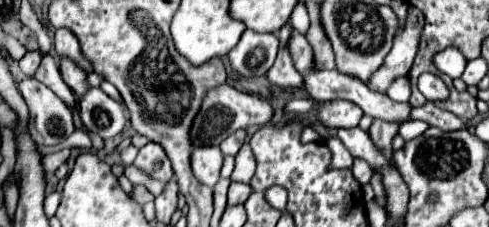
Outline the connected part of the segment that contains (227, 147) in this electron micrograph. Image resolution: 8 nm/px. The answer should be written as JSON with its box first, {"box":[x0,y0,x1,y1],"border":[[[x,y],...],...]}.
{"box":[220,129,246,155],"border":[[[242,129],[242,131],[236,131],[234,135],[230,135],[228,139],[224,139],[222,145],[220,145],[222,153],[224,153],[224,155],[236,155],[238,149],[242,147],[242,143],[244,143],[244,137],[246,137],[246,131]]]}

